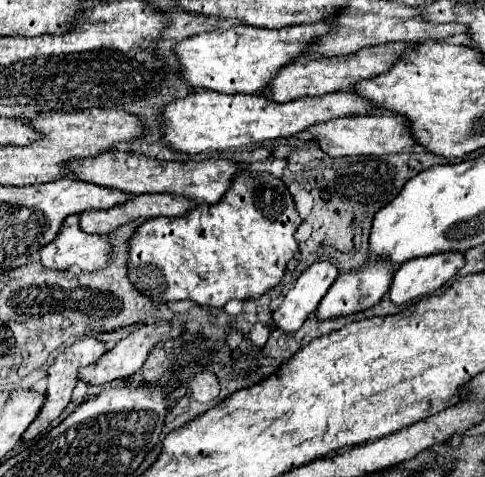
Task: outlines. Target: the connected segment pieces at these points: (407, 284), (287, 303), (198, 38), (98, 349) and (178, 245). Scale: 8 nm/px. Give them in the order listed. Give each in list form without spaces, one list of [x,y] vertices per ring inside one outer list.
[[[434,254],[434,258],[414,258],[414,262],[398,266],[390,286],[392,302],[402,306],[436,292],[464,266],[464,262],[462,254]]]
[[[330,260],[310,264],[296,284],[286,292],[280,306],[274,310],[274,322],[286,334],[296,332],[310,312],[318,308],[318,302],[328,292],[338,276],[338,268]]]
[[[330,22],[298,24],[278,30],[252,28],[252,26],[232,26],[226,30],[212,30],[194,34],[174,46],[178,58],[180,78],[190,84],[190,88],[204,88],[222,94],[260,94],[270,78],[288,62],[302,56],[310,42],[326,32],[330,32]]]
[[[82,338],[82,340],[76,340],[72,346],[68,346],[62,354],[58,354],[58,358],[50,364],[48,368],[48,390],[46,390],[46,402],[40,410],[40,414],[36,416],[36,420],[26,428],[26,432],[22,434],[22,440],[28,442],[28,440],[34,440],[38,438],[40,434],[46,434],[50,428],[52,428],[52,422],[62,414],[62,410],[68,406],[70,402],[70,394],[78,382],[78,370],[82,366],[88,366],[90,362],[96,362],[102,354],[106,352],[106,344],[102,340],[96,340],[96,338]]]
[[[240,164],[240,172],[220,202],[198,204],[180,218],[150,218],[134,230],[128,242],[128,278],[138,292],[154,298],[154,302],[192,300],[200,306],[222,308],[234,298],[256,298],[282,282],[288,260],[298,252],[294,232],[300,224],[302,218],[294,210],[286,184],[268,172]]]

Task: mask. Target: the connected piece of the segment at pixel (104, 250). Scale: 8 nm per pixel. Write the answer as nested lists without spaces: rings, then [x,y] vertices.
[[[74,214],[62,224],[58,238],[40,250],[40,262],[52,270],[100,270],[110,262],[108,238],[82,232],[78,226],[78,216]]]

